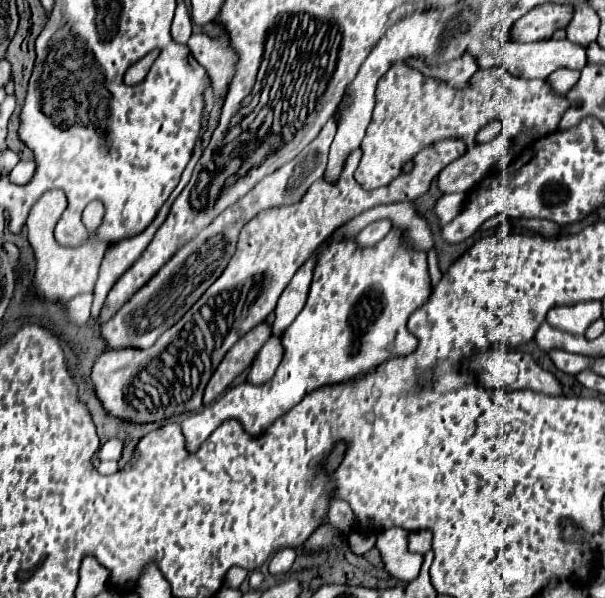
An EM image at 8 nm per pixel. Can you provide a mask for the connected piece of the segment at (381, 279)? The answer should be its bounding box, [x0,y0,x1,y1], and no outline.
[181,227,429,451]

